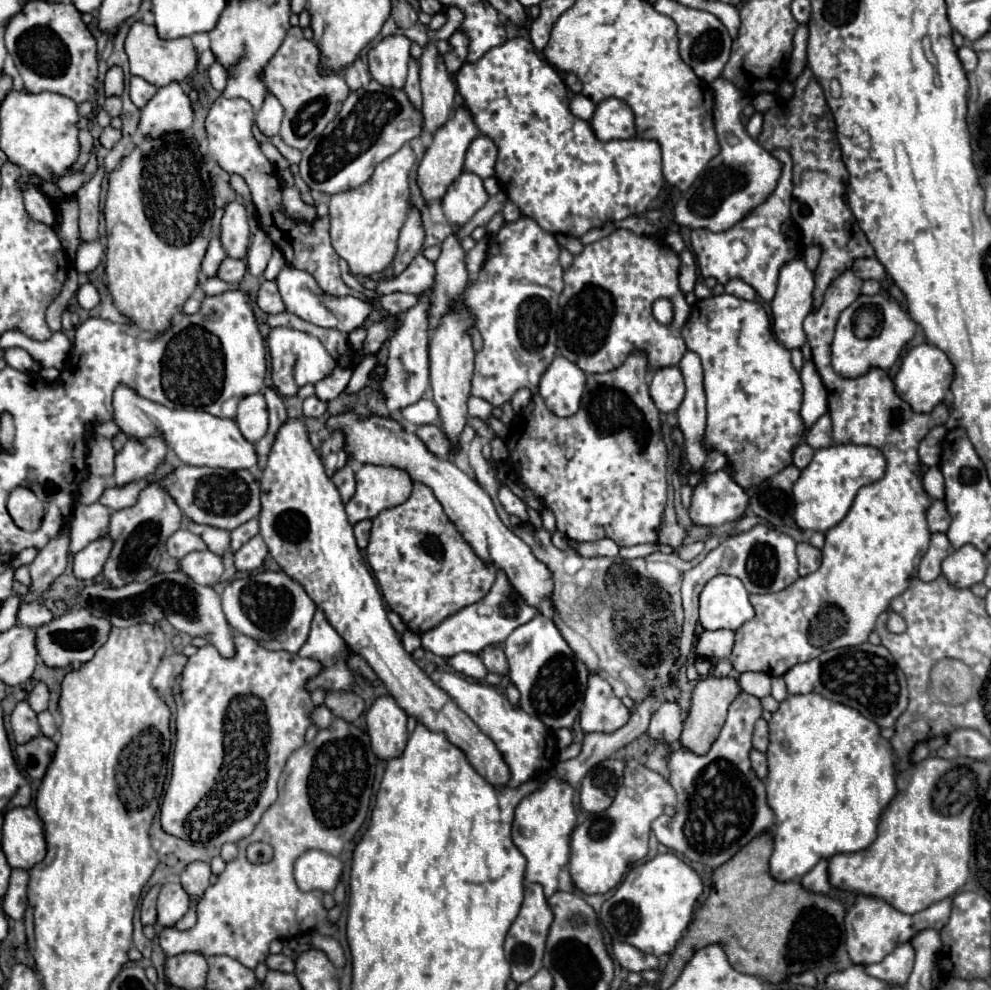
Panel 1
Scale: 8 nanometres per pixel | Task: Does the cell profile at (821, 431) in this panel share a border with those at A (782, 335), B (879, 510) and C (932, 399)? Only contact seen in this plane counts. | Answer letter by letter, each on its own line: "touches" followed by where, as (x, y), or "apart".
A: apart
B: touches (831, 426)
C: apart

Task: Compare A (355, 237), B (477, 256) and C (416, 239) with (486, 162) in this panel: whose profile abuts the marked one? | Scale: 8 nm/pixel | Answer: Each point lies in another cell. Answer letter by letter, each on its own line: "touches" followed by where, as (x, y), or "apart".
A: apart
B: apart
C: apart

